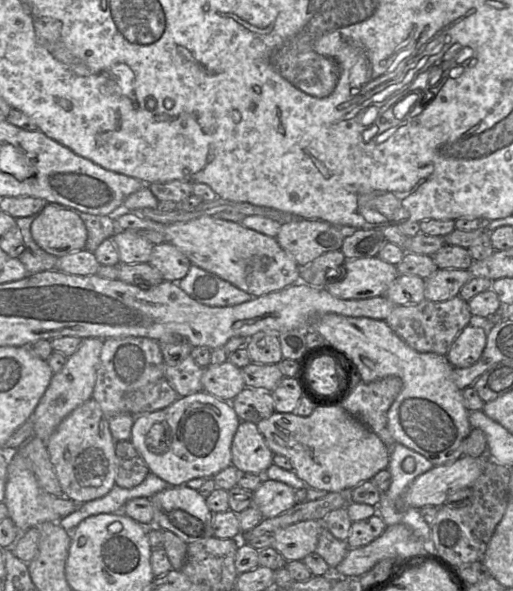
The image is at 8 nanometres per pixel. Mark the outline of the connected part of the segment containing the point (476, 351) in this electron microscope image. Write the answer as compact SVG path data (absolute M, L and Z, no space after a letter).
M466 326L453 341L446 358L453 368L467 368L481 357L486 345L487 327Z

